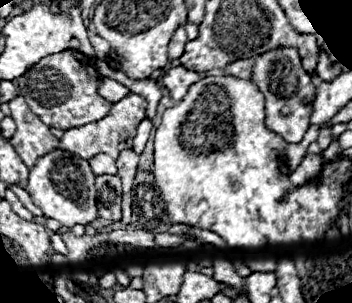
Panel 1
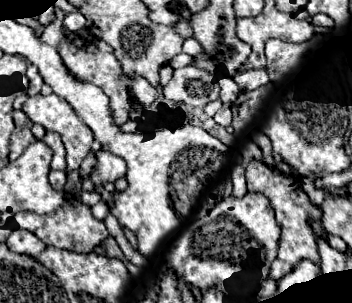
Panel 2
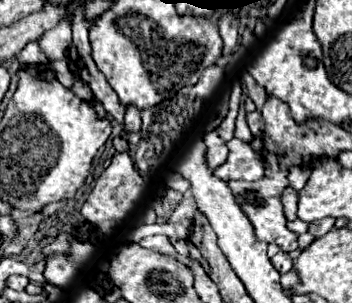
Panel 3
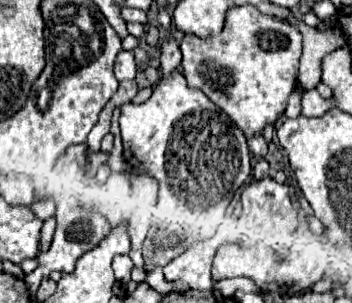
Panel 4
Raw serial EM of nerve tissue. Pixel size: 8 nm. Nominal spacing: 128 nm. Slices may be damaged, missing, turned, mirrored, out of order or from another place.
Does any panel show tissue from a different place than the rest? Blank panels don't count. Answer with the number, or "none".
none

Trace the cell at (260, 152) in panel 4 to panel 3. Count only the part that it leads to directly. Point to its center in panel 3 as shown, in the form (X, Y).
(133, 114)

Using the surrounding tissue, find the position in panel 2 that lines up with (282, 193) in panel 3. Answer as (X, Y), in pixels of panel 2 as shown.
(62, 153)

